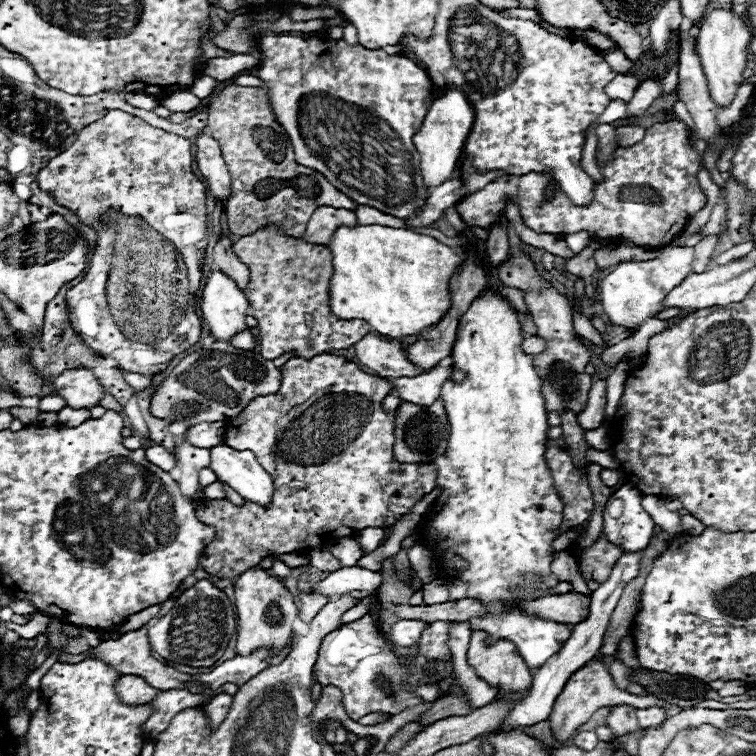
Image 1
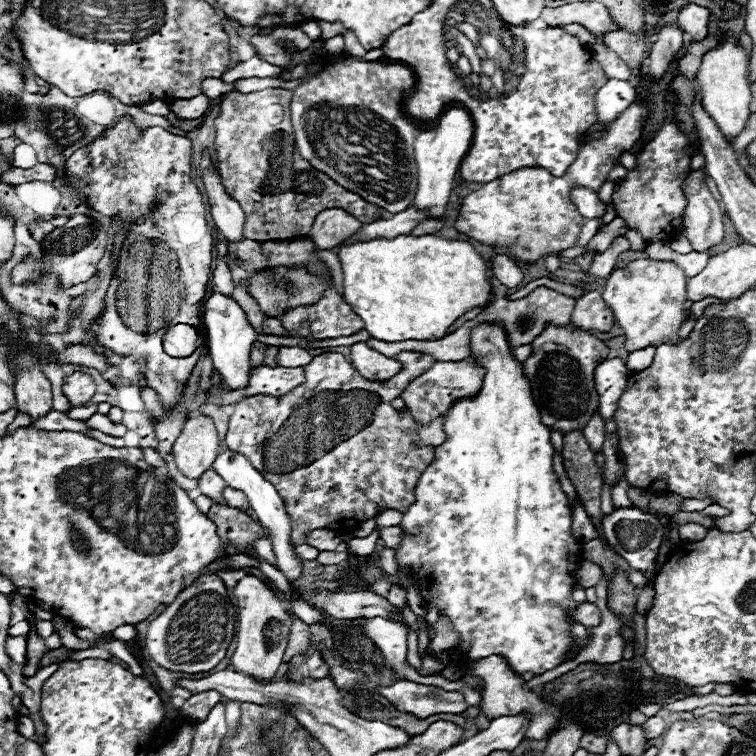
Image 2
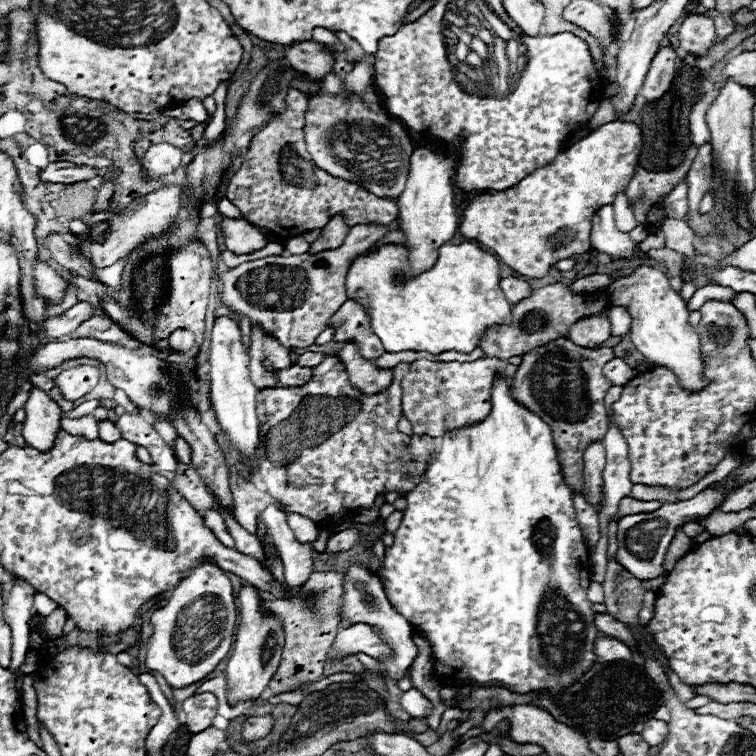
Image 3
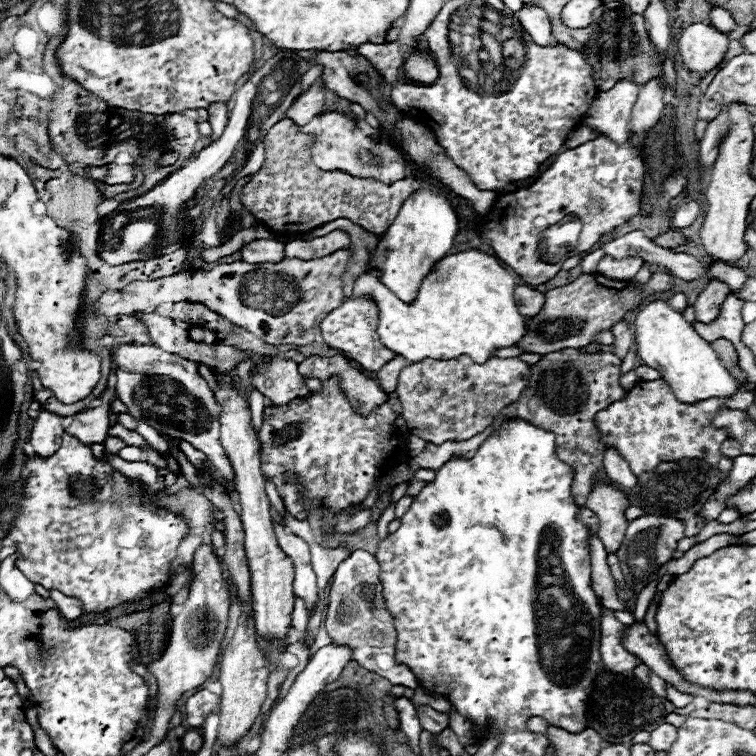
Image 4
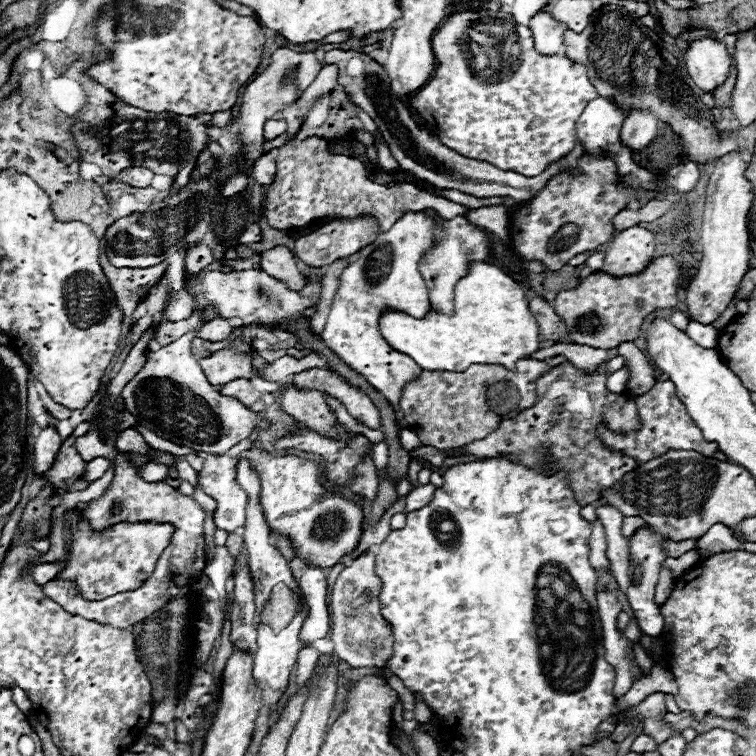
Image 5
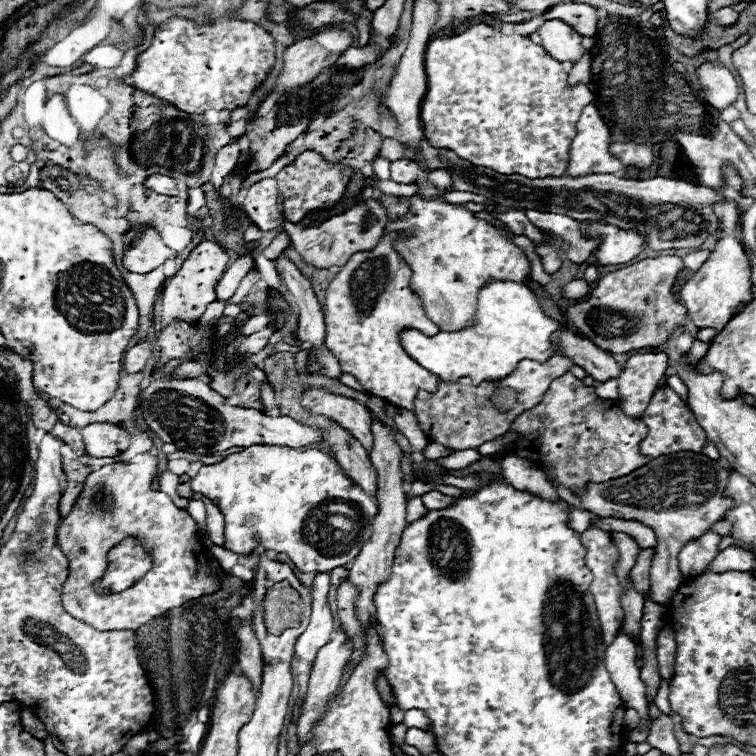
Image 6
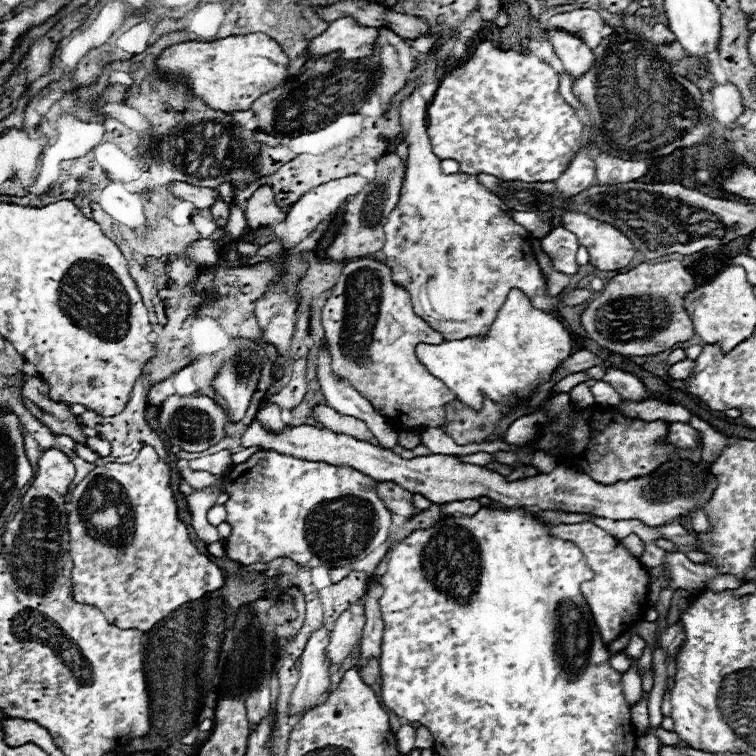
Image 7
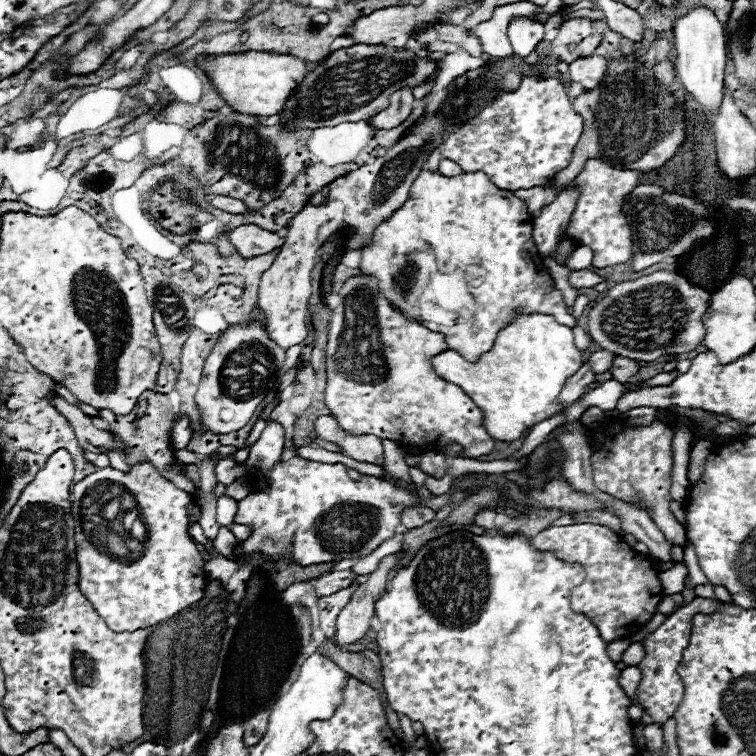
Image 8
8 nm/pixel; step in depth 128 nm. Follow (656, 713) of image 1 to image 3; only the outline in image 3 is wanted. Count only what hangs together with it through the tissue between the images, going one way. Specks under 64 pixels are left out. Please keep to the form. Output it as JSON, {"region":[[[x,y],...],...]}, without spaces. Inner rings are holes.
{"region":[[[648,720],[646,724],[644,724],[644,730],[642,730],[642,738],[646,738],[646,742],[650,744],[650,746],[658,746],[658,744],[662,744],[664,740],[666,740],[666,736],[668,736],[668,722],[664,722],[664,720]]]}

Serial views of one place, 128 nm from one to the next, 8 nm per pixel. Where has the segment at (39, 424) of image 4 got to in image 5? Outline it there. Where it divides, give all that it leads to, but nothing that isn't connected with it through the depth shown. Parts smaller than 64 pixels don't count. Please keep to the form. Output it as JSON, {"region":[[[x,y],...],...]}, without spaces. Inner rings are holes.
{"region":[[[46,426],[36,436],[36,442],[34,442],[34,470],[36,470],[36,474],[44,474],[50,470],[60,446],[62,446],[62,438],[52,426]]]}

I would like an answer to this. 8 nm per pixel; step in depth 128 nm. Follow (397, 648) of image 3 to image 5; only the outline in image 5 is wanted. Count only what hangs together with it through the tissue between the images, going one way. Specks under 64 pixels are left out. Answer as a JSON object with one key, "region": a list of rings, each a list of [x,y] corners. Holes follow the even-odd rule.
{"region":[[[368,550],[362,556],[358,556],[350,566],[346,566],[330,594],[330,638],[334,642],[334,654],[348,662],[352,668],[378,668],[384,670],[388,660],[392,658],[392,646],[394,646],[394,632],[390,622],[380,614],[378,594],[380,594],[380,578],[376,576],[376,564],[374,554]]]}

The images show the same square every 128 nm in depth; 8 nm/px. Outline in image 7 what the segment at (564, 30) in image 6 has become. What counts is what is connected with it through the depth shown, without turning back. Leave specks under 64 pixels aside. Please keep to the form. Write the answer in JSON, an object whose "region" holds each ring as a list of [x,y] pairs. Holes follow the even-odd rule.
{"region":[[[546,30],[546,36],[554,48],[554,54],[562,60],[566,72],[574,78],[580,78],[594,64],[594,54],[582,38],[564,30]]]}

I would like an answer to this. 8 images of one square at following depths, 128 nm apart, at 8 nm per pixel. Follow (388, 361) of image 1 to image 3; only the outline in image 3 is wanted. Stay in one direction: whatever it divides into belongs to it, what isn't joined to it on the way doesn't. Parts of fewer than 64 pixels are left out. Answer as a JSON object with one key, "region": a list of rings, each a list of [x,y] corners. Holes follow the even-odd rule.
{"region":[[[346,344],[338,352],[342,364],[346,366],[350,374],[350,382],[360,388],[366,394],[380,392],[390,386],[394,372],[392,370],[380,370],[372,364],[372,360],[366,360],[358,354],[358,344]]]}

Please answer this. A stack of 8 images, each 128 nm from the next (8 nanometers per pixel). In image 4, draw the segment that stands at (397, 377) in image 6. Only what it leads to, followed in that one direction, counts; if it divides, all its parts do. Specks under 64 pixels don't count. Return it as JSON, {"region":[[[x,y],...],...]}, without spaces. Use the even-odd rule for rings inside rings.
{"region":[[[422,186],[402,204],[396,220],[384,232],[382,242],[372,252],[370,268],[382,270],[382,282],[404,302],[412,302],[418,294],[418,288],[432,268],[454,244],[460,222],[456,212],[448,202],[448,194],[444,190],[432,190],[430,186]],[[348,300],[342,302],[342,306],[338,306],[336,310],[332,310],[320,324],[322,328],[322,340],[330,346],[330,348],[338,348],[342,352],[346,352],[348,358],[356,360],[364,370],[380,370],[388,360],[392,360],[396,354],[392,350],[388,350],[379,339],[377,333],[378,328],[378,308],[372,300]]]}

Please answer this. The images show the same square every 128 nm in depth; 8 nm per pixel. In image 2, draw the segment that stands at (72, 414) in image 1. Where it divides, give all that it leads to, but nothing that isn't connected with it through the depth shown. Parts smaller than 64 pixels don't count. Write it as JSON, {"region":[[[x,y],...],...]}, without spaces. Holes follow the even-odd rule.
{"region":[[[98,413],[94,414],[94,416],[90,416],[90,418],[84,420],[84,422],[86,422],[86,426],[90,426],[90,428],[99,430],[110,436],[124,436],[124,432],[126,432],[124,425],[114,424],[106,415]]]}

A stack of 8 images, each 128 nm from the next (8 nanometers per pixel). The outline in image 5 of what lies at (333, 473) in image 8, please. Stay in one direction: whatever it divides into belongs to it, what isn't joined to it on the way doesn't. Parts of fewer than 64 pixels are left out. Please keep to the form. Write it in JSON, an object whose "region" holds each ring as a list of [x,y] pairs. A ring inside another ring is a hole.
{"region":[[[250,448],[242,452],[250,460],[250,466],[258,472],[262,482],[260,502],[266,522],[272,530],[286,536],[294,536],[294,544],[300,548],[300,556],[318,568],[334,566],[342,554],[350,552],[362,534],[362,506],[346,500],[344,496],[326,494],[320,482],[318,462],[308,462],[296,456],[280,456],[272,452],[260,452]],[[206,456],[204,460],[204,468],[198,472],[200,476],[200,484],[204,488],[204,492],[208,496],[212,496],[214,500],[218,500],[218,508],[214,510],[214,526],[226,532],[234,532],[236,528],[244,528],[244,520],[246,520],[246,492],[238,486],[236,482],[236,460],[238,456]]]}

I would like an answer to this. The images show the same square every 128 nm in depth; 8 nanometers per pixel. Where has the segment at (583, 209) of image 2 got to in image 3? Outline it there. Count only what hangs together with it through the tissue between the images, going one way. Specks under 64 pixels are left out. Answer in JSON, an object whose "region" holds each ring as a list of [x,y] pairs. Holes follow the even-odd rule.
{"region":[[[602,206],[600,210],[596,210],[596,214],[592,218],[590,242],[592,242],[592,248],[596,248],[598,252],[608,254],[612,260],[642,256],[642,252],[632,254],[632,250],[638,244],[634,244],[626,232],[616,230],[616,226],[614,226],[614,208],[612,206]]]}

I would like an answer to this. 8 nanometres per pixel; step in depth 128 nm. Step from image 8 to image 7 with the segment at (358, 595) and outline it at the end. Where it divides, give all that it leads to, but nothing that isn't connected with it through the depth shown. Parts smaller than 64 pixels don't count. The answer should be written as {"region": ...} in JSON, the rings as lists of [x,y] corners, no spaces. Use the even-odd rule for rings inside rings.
{"region":[[[354,602],[346,612],[342,612],[330,632],[330,644],[326,646],[326,658],[330,662],[330,668],[340,668],[344,658],[352,652],[354,644],[360,640],[364,628],[364,608],[358,602]]]}

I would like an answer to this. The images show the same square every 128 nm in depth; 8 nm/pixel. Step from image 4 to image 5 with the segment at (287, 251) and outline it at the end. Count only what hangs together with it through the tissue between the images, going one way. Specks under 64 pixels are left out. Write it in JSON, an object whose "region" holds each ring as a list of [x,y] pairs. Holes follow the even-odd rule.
{"region":[[[356,218],[356,220],[346,220],[346,222],[332,220],[332,222],[324,224],[322,228],[318,228],[316,232],[298,238],[294,256],[308,266],[328,266],[334,260],[346,258],[346,256],[358,252],[360,248],[364,248],[366,244],[374,242],[376,236],[378,236],[378,226],[376,226],[374,218]]]}

